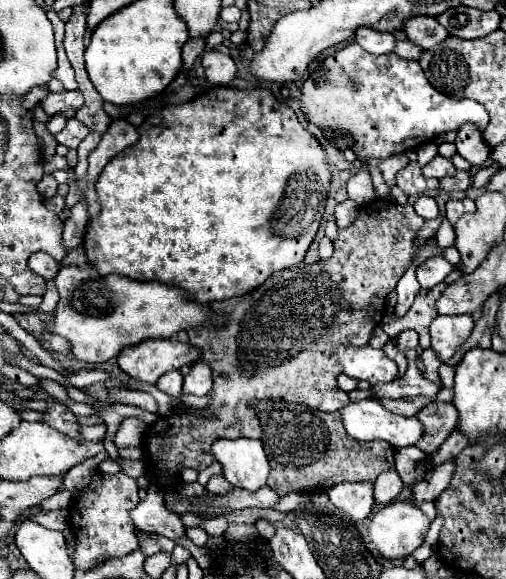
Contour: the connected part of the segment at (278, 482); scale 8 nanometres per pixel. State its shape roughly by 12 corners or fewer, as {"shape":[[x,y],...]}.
{"shape":[[258,405],[268,487],[374,483],[394,448],[346,435],[338,411]]}

